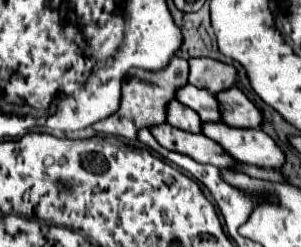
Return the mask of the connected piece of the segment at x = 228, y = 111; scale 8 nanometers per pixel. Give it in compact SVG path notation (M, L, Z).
M230 87L228 91L222 91L216 97L220 101L222 121L226 125L242 129L254 129L262 125L262 111L238 87Z

